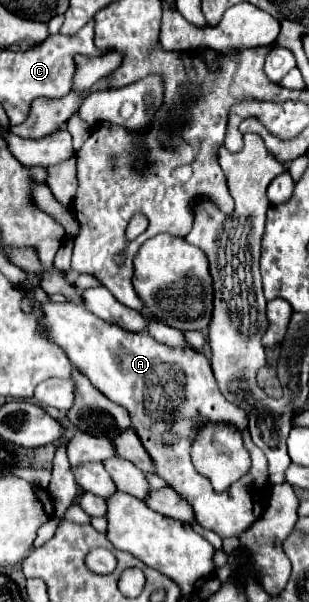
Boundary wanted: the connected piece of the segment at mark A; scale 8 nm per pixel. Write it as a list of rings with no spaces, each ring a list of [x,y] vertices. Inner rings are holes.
[[[42,301],[40,311],[42,315],[38,323],[42,335],[58,345],[68,355],[74,369],[84,373],[98,391],[128,409],[134,431],[142,439],[148,455],[154,459],[158,475],[192,503],[196,521],[222,539],[242,535],[252,527],[264,511],[260,503],[268,491],[266,457],[250,441],[246,411],[228,403],[220,393],[210,361],[192,349],[166,347],[150,335],[130,335],[130,331],[122,331],[120,327],[114,327],[114,323],[98,319],[80,303]],[[208,421],[234,423],[242,435],[246,435],[246,447],[252,455],[250,473],[224,493],[216,493],[204,475],[192,471],[190,443]]]

